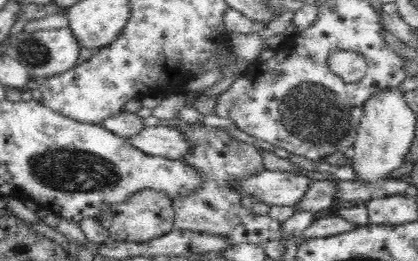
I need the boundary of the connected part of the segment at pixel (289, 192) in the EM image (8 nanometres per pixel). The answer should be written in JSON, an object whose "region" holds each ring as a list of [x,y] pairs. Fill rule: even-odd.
{"region":[[[263,170],[237,183],[241,197],[255,195],[256,200],[272,205],[295,205],[306,195],[312,182],[308,176],[287,171]]]}

